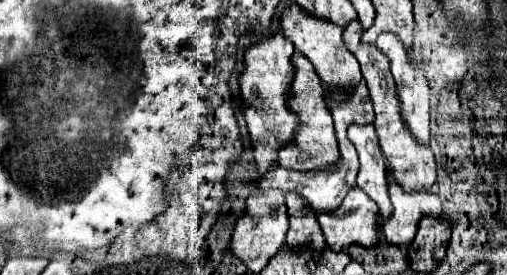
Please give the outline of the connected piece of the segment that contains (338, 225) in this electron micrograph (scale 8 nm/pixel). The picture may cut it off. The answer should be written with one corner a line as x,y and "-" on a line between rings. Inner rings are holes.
354,186
346,200
334,212
318,214
318,222
330,250
342,250
350,244
374,246
378,242
378,206
366,192

